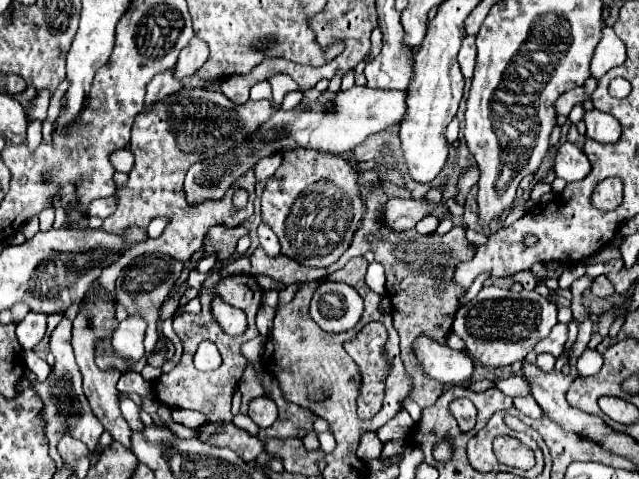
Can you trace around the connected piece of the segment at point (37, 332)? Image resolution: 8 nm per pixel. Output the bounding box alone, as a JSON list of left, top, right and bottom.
[17,311,47,349]

